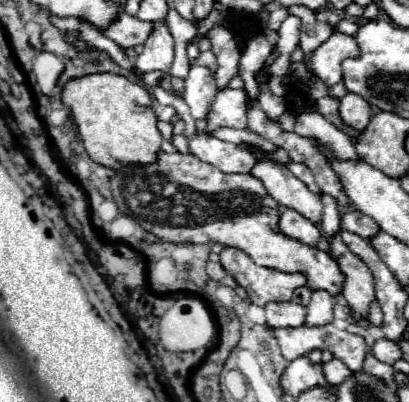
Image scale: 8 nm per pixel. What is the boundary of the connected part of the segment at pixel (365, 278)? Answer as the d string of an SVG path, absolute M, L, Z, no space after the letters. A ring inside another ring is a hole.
M339 237L331 239L331 253L345 275L343 297L347 299L355 317L365 317L369 303L375 297L371 269L357 255L351 255L351 251Z

